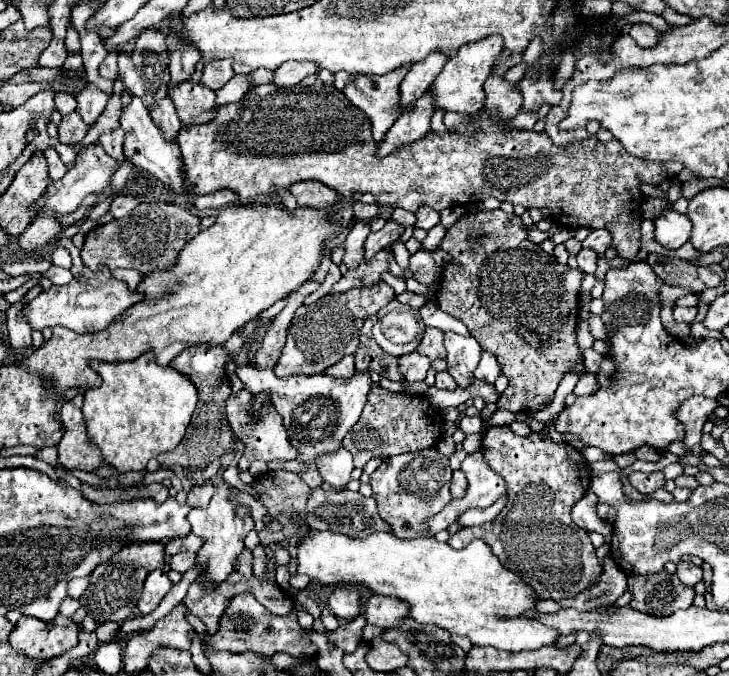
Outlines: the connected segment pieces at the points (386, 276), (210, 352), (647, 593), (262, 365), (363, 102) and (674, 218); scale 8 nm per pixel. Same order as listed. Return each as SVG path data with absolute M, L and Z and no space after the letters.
M384 271L384 273L382 273L382 279L384 279L396 293L404 293L404 291L406 291L406 283L404 283L404 279L392 275L390 271Z
M192 345L180 353L170 367L188 377L194 387L198 389L198 405L192 415L192 421L186 429L186 437L180 441L180 445L158 457L160 465L182 465L184 471L198 471L206 469L214 459L224 455L226 451L234 451L234 435L228 423L228 417L224 413L224 403L230 397L230 383L224 373L226 363L232 359L232 355L224 349L224 345Z
M660 571L644 579L642 575L628 577L628 591L632 591L634 599L630 601L630 609L640 613L648 613L654 617L666 617L678 609L688 609L694 601L694 589L686 587L678 575L668 571Z
M310 279L298 291L294 291L288 297L286 307L272 319L272 325L268 327L266 335L260 341L260 347L258 347L256 357L254 357L254 367L256 369L272 369L276 365L276 357L280 355L280 349L284 345L284 335L286 335L286 329L288 329L288 325L294 317L294 311L304 303L306 295L310 295L312 291L318 289L318 285L320 283Z
M402 65L380 77L352 73L344 87L343 93L348 101L362 109L372 121L374 141L380 141L392 127L392 121L400 117L400 83L408 69L408 65Z
M664 211L654 219L656 241L666 249L680 249L690 239L690 221L676 211Z

